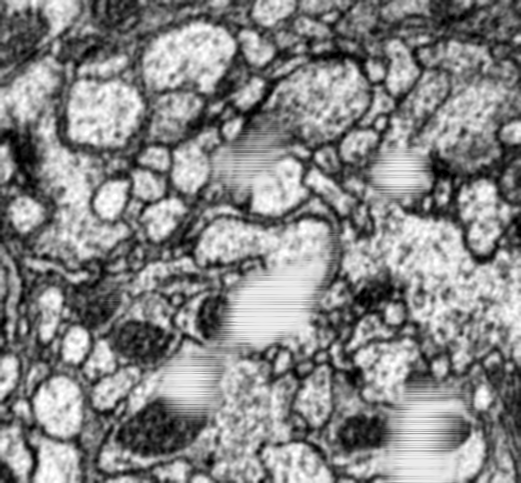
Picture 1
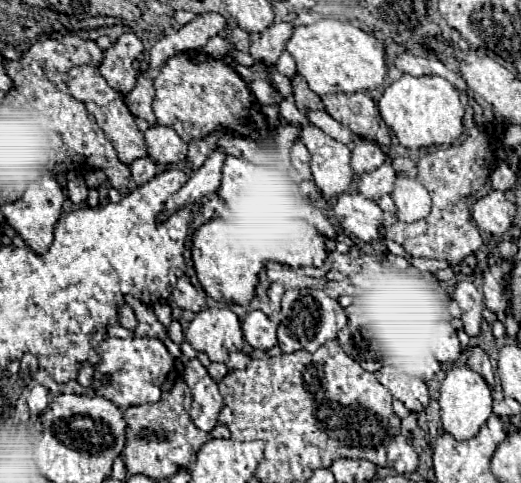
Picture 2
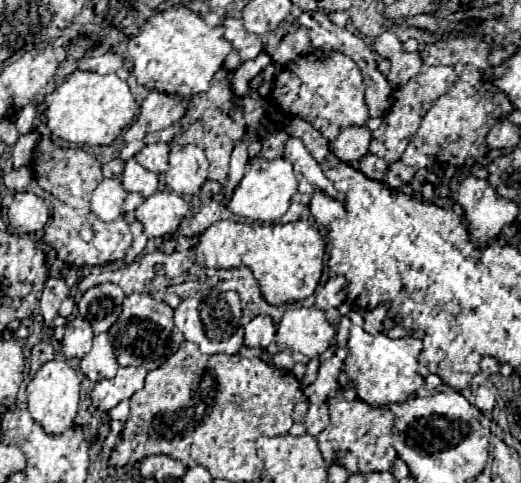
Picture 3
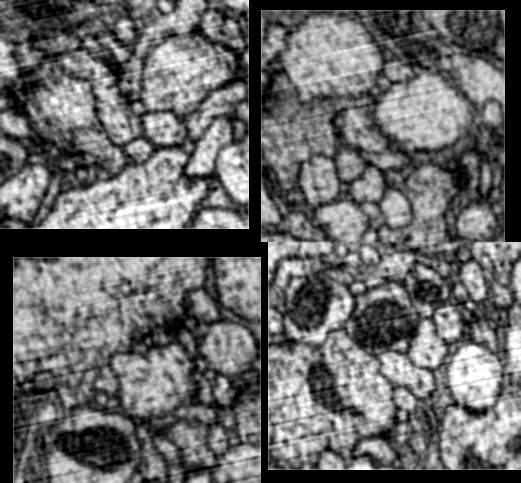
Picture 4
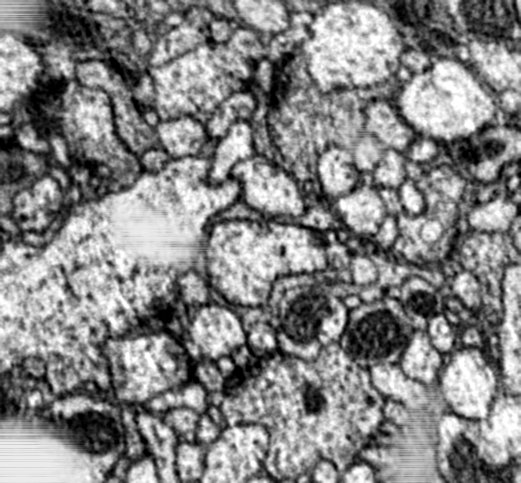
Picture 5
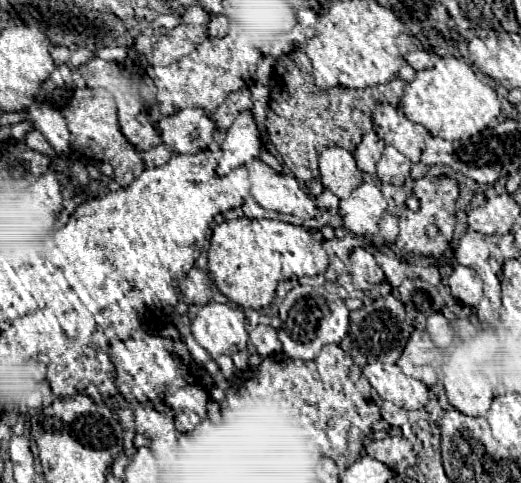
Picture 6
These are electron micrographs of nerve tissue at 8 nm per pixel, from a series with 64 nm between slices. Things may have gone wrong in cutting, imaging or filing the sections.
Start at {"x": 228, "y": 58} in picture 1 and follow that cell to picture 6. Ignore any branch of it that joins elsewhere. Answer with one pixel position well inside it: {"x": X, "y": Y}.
{"x": 360, "y": 45}

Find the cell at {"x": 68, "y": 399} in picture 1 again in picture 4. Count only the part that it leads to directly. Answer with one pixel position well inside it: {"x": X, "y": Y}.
{"x": 475, "y": 375}

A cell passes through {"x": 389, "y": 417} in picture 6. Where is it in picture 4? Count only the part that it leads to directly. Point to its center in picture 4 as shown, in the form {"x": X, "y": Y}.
{"x": 405, "y": 399}

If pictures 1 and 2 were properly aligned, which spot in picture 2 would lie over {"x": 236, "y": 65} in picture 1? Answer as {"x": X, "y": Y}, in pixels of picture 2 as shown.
{"x": 284, "y": 65}

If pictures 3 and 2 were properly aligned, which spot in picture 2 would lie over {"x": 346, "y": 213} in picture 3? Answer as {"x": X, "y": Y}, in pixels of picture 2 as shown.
{"x": 174, "y": 213}

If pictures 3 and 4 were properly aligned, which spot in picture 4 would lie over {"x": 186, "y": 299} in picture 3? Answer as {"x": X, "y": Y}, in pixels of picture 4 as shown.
{"x": 341, "y": 286}

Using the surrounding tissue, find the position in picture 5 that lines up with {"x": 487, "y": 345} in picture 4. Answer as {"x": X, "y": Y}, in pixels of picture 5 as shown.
{"x": 480, "y": 358}

